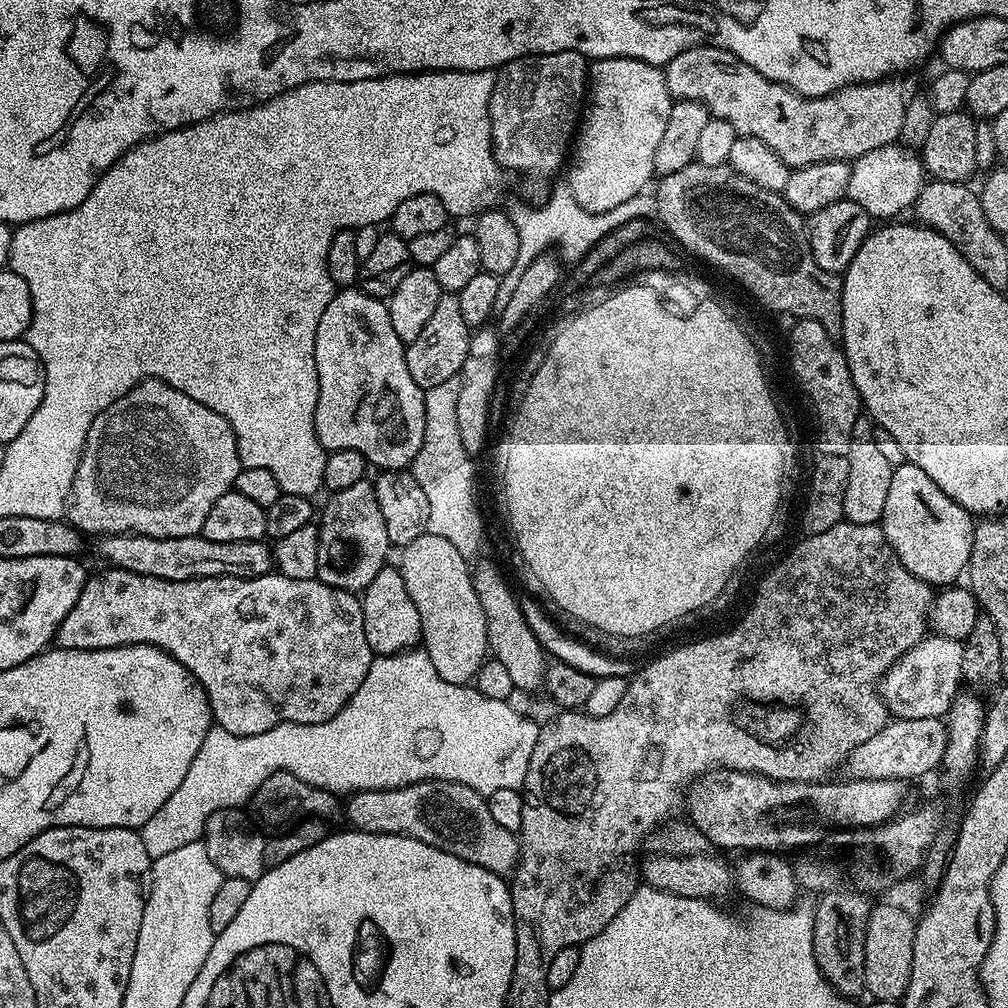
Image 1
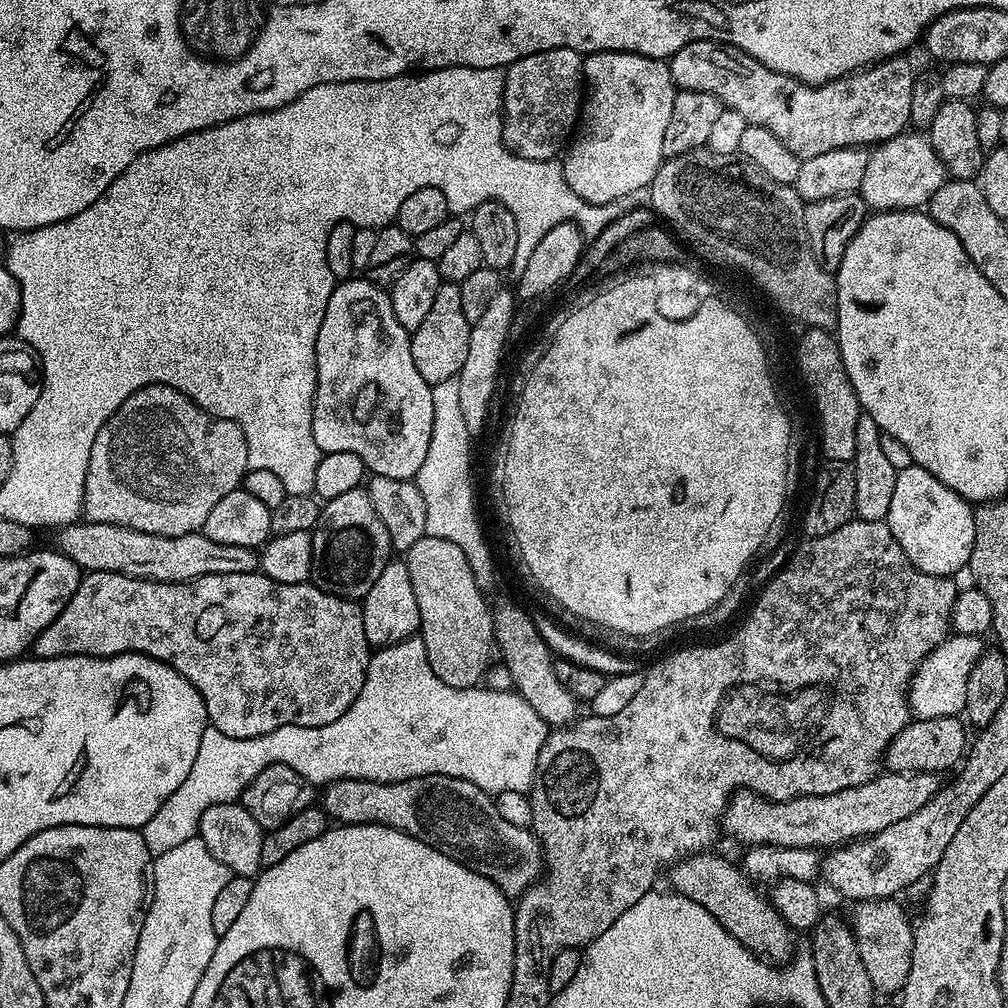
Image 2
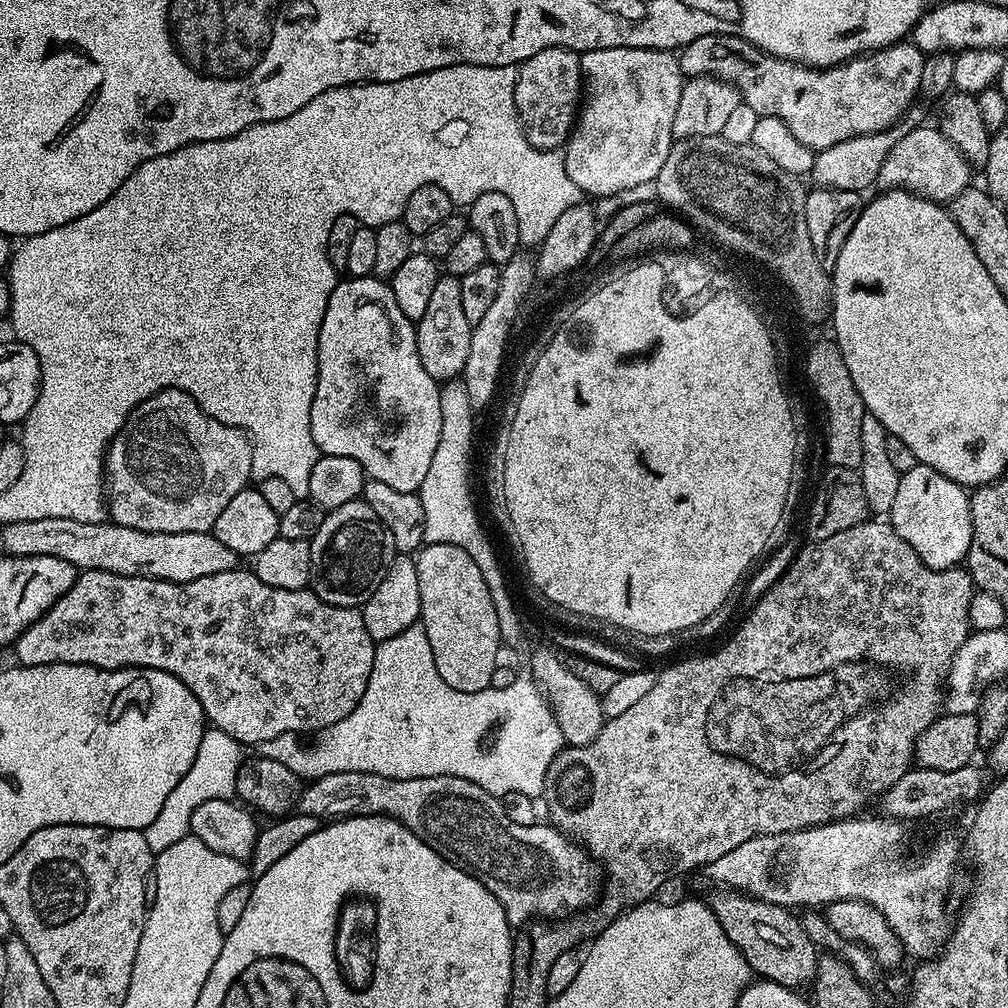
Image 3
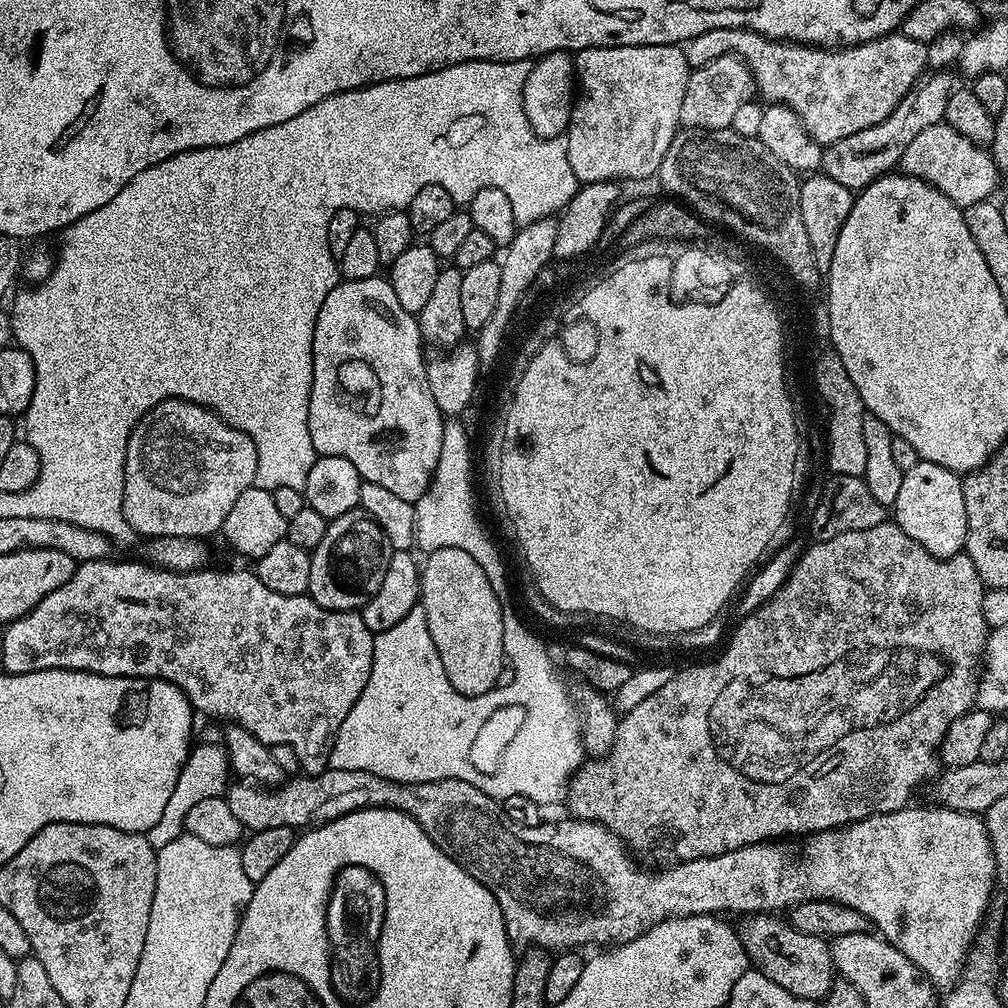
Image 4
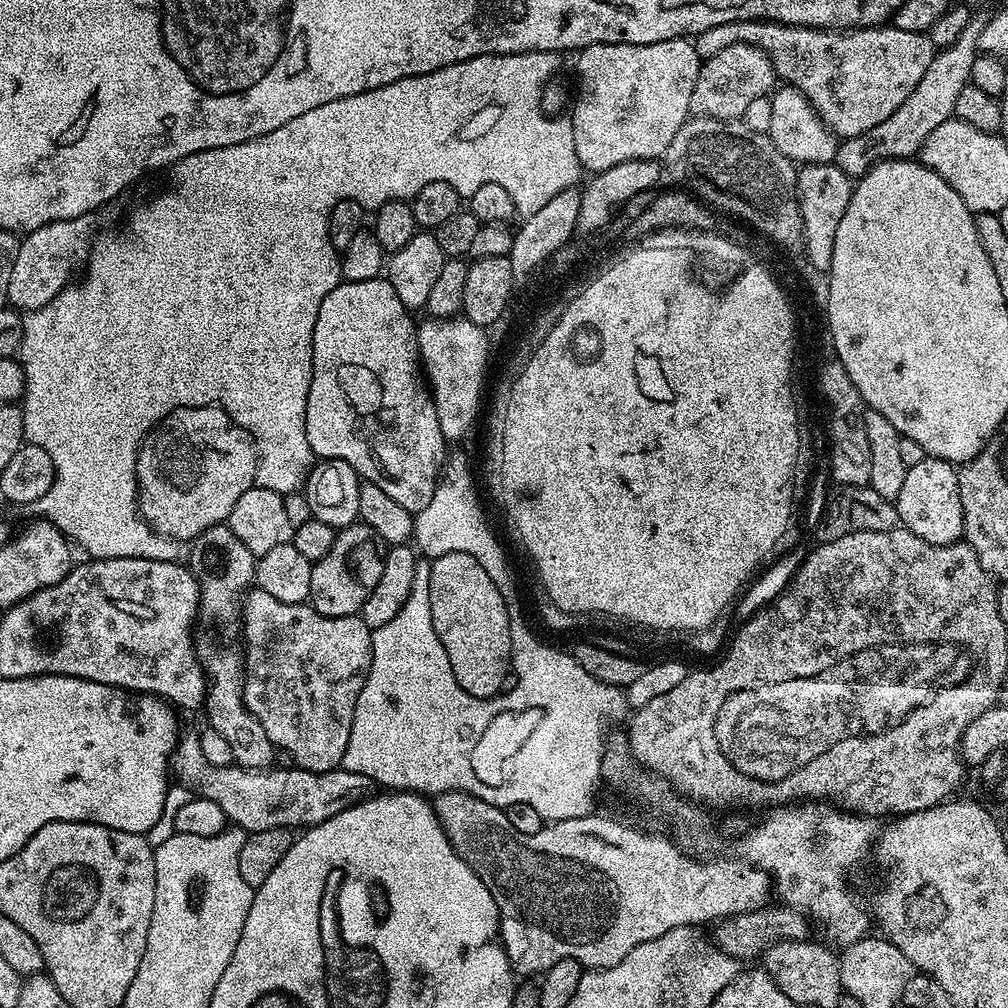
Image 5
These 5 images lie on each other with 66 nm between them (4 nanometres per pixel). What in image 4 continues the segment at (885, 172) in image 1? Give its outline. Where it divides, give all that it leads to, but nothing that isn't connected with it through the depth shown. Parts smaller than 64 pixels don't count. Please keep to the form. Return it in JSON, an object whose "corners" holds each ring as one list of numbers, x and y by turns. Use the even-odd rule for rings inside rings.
{"corners":[[946,123,926,126,922,134,917,134,914,142,906,146,906,154,902,154,899,167,903,175,925,180,930,186,942,190,960,208,969,208,978,202,989,199,996,188,996,183,1002,180,1001,172,992,161,988,148,980,148,970,138,958,134]]}

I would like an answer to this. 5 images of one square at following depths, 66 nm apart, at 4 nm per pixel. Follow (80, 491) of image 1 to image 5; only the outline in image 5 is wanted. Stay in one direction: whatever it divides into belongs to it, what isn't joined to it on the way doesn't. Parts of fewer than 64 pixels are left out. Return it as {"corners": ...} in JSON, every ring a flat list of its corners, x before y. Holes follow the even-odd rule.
{"corners":[[213,406,211,408,179,408,174,410,152,429,148,439,140,446,138,462,136,463,136,478,140,482,140,515,144,517,144,521,147,522,149,528,155,530,159,536,168,536,172,540,191,542,206,530,213,528,215,524,223,524,227,521,230,510,234,510,234,502,238,502,238,498,242,498,242,494,246,494,246,490,256,483,257,459,256,441,249,436,245,428,239,428,224,413,223,408]]}

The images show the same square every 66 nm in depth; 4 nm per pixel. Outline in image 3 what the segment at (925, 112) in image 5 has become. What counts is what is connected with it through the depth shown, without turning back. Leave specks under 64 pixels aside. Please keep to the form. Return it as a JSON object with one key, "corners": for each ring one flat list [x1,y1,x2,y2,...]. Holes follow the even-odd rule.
{"corners":[[913,106,901,116,899,124,893,124,892,127,874,134,846,138,846,142,838,142,835,146,815,153,812,157,811,183,818,188,867,193,867,188,876,184,876,178,882,170,882,162,886,162,886,154,894,150,894,146,907,132,921,127,924,123,923,110,919,106]]}

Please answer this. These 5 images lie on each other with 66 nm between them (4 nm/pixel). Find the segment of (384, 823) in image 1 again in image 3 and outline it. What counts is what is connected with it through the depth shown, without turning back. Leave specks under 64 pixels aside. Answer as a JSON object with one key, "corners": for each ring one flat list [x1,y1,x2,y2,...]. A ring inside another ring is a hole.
{"corners":[[343,772,326,774,311,781,301,791,299,811,306,816,314,816,324,822,350,816,388,816,410,830,426,846,430,846,442,858,470,874,506,910,508,923,524,926,539,918,552,922,557,918,568,918,583,913,600,896,602,868,581,845,573,842,563,832,538,822,534,826,517,826,506,818,503,803,490,795,482,786,457,776,431,776,430,778,382,778,382,774,362,774]]}

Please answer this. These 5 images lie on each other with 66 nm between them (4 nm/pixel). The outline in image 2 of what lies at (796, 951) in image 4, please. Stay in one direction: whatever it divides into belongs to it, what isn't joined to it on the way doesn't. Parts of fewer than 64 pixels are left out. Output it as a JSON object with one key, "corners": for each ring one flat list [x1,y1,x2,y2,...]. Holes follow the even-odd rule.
{"corners":[[709,850,673,864,670,869,671,891,690,898,690,902,698,902,698,906,705,908,736,941,757,956,767,958,777,966,793,959,793,929,788,927,769,899,760,897,756,889,759,887,737,865,736,869,726,857,715,856,714,853]]}

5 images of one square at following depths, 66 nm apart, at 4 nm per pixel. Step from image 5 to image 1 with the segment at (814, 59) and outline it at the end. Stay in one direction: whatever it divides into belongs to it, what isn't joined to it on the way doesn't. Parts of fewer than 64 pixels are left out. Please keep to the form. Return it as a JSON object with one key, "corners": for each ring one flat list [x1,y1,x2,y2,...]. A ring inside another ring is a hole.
{"corners":[[709,44,682,50,682,54,663,65,663,69,673,101,693,100,706,106,715,119,730,122,737,137,749,136,766,142,766,146,770,146,770,150,774,150,774,154,778,154,778,158,782,158,789,169,810,166,814,162,851,162,862,154,870,154,870,150,878,150,878,146,897,143,902,134,906,95,892,78,876,80,873,84,851,84,825,96,799,96,785,84,762,78,754,66,746,66,746,62,734,54,721,48,712,48]]}

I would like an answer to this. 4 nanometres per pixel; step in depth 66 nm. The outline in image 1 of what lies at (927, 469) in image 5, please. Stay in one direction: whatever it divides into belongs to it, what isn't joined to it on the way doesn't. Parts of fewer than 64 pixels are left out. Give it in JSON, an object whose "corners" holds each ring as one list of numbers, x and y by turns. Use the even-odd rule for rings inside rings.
{"corners":[[907,462,895,465,892,469,890,478,890,491,886,493,886,510,882,510,882,518,879,522,880,528,886,534,886,542,898,554,902,566,914,574,914,578,922,578,922,582,933,586,952,586,957,583,956,580,965,575,968,563,970,562,970,550,974,546,974,523,973,513,967,512,954,498,942,494,938,490,934,478,926,474,918,466]]}

